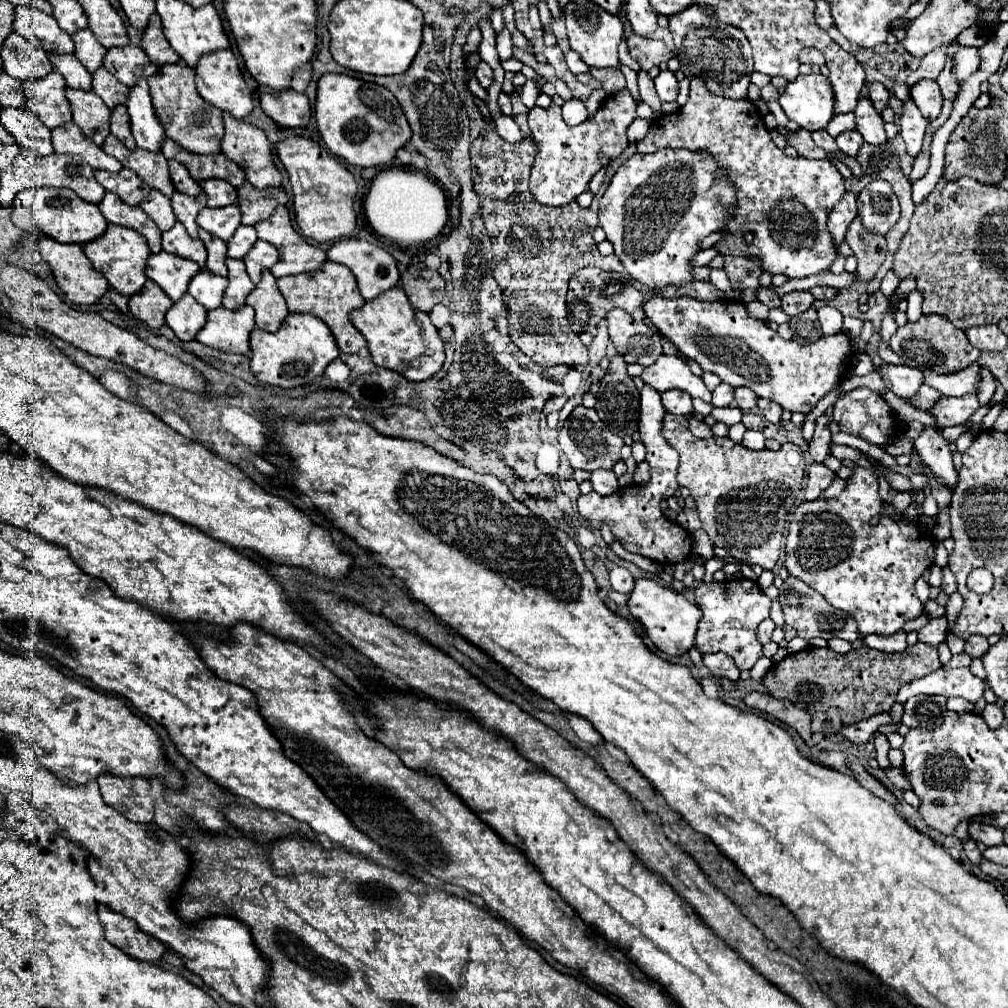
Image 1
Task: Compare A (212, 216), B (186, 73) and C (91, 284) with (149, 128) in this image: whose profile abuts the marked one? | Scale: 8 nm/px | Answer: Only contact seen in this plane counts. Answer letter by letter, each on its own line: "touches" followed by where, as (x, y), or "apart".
A: apart
B: touches (154, 109)
C: apart

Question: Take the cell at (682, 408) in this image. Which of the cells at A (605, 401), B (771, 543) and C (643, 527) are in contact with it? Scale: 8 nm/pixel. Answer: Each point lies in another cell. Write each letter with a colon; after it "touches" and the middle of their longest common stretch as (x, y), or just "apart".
A: apart
B: touches (677, 414)
C: touches (662, 403)

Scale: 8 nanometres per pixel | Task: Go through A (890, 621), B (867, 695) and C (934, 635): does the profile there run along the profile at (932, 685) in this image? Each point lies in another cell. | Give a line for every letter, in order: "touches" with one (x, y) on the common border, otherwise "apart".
A: apart
B: touches (913, 680)
C: apart

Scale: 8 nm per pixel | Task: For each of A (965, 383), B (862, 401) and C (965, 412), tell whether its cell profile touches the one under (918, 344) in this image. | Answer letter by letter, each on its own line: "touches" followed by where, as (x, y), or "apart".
A: touches (949, 372)
B: apart
C: apart

